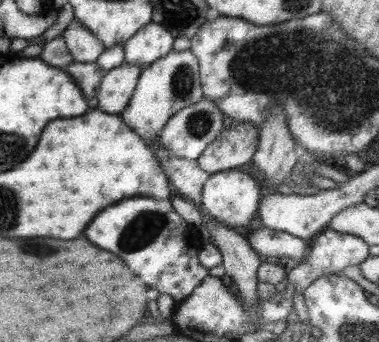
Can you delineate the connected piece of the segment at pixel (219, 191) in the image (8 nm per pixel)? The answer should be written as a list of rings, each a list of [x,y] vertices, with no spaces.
[[[234,168],[211,174],[202,190],[204,211],[210,218],[225,227],[242,233],[242,235],[250,233],[252,223],[258,215],[258,207],[261,205],[260,189],[256,180],[246,168]]]

